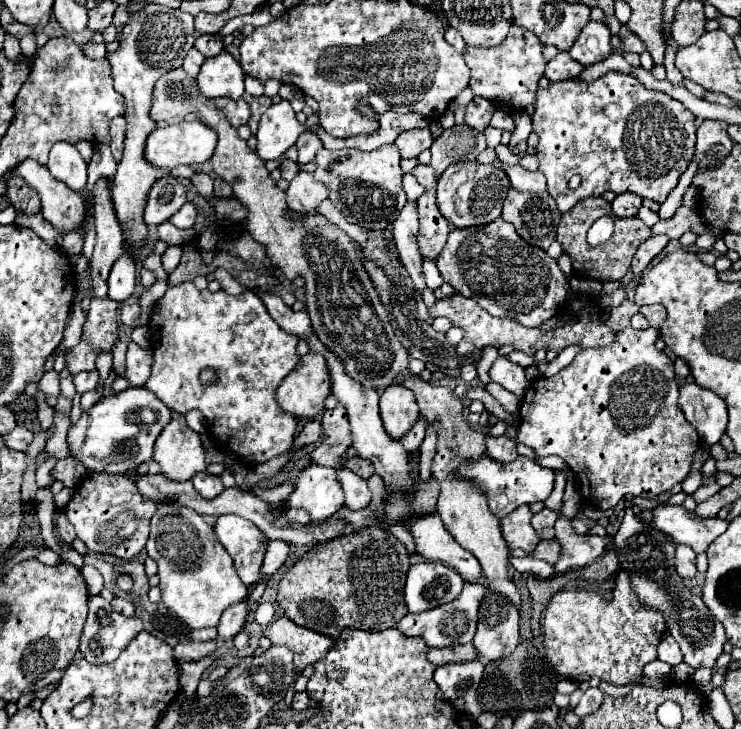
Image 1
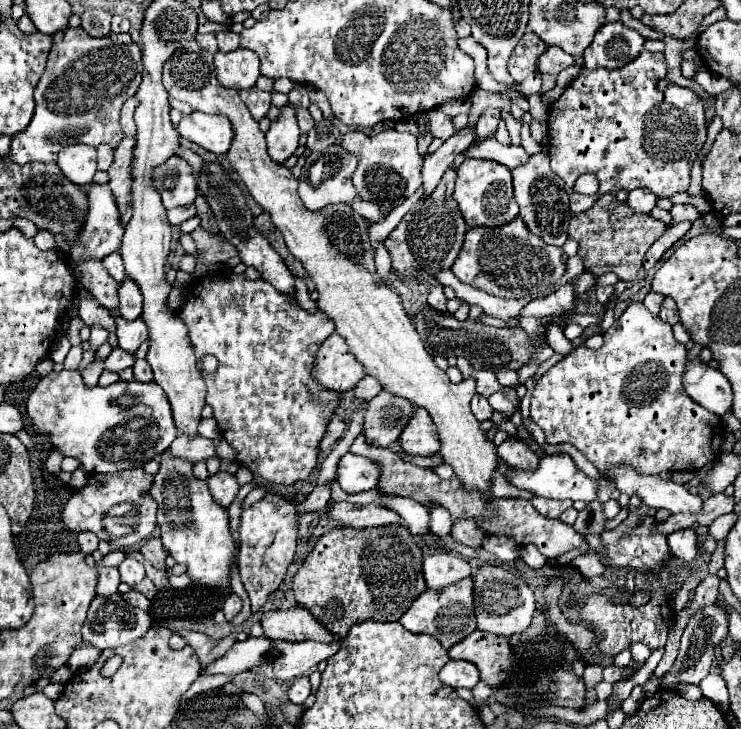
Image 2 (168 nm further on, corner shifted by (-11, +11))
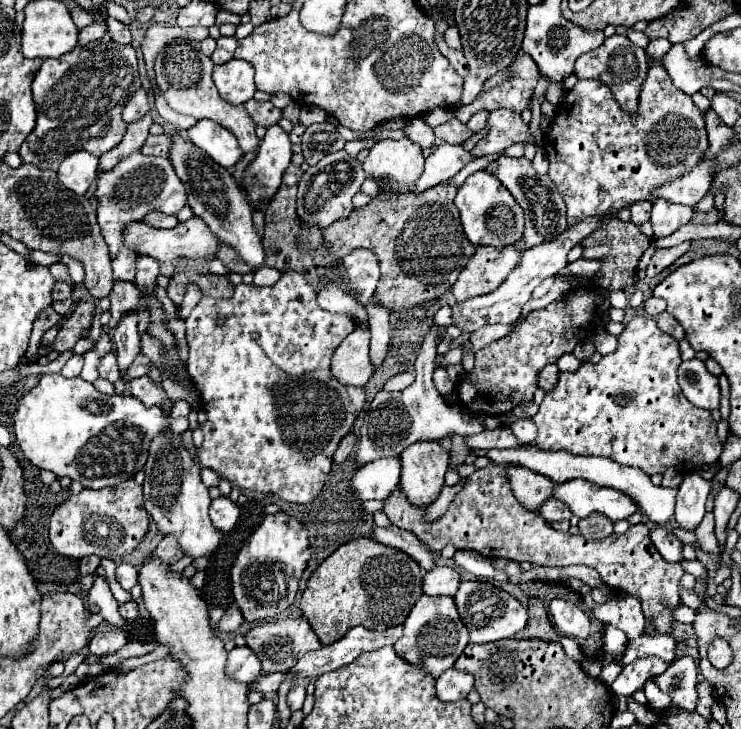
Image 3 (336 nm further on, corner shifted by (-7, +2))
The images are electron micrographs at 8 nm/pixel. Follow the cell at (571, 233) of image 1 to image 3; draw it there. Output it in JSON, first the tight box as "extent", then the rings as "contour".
{"extent":[581,219,651,291],"contour":[[[611,219],[607,221],[603,227],[599,227],[595,233],[591,233],[591,237],[583,239],[581,241],[585,251],[583,251],[583,257],[587,259],[601,259],[603,261],[603,267],[601,271],[593,277],[595,283],[607,291],[613,291],[613,289],[625,289],[631,285],[631,277],[635,275],[635,269],[637,269],[637,263],[641,259],[641,255],[645,253],[645,249],[651,245],[651,239],[645,237],[637,225],[633,223],[625,223],[621,219]]]}

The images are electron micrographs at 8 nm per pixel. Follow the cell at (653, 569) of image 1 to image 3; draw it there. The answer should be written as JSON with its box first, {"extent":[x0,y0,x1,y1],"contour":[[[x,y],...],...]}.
{"extent":[651,657,697,713],"contour":[[[691,657],[673,661],[671,667],[661,675],[651,675],[657,687],[667,693],[683,711],[693,713],[697,701],[697,663]]]}

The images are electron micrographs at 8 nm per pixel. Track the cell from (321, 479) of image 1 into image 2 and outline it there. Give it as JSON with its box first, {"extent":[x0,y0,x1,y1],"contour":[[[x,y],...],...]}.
{"extent":[337,452,379,494],"contour":[[[347,452],[337,464],[337,482],[347,494],[357,494],[363,490],[377,488],[379,472],[371,460]]]}

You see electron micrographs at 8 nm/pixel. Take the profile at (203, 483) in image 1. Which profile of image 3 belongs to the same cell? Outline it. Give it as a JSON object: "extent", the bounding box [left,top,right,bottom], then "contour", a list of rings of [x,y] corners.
{"extent":[209,497,239,533],"contour":[[[219,497],[219,499],[215,499],[215,501],[211,503],[209,513],[211,513],[211,523],[213,523],[213,527],[215,527],[217,531],[221,531],[221,533],[229,533],[229,531],[235,527],[237,519],[239,519],[239,509],[237,509],[237,505],[235,505],[229,497]]]}

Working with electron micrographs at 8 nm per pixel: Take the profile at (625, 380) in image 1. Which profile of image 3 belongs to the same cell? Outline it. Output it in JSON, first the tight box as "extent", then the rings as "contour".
{"extent":[533,317,723,475],"contour":[[[633,317],[611,355],[605,355],[597,365],[585,361],[577,373],[561,373],[559,385],[545,395],[539,413],[533,417],[533,423],[539,429],[535,445],[541,449],[563,449],[575,455],[609,457],[621,465],[639,467],[647,475],[663,473],[667,467],[685,471],[691,457],[693,467],[717,463],[723,451],[723,443],[717,437],[717,423],[713,421],[711,411],[699,409],[683,397],[677,383],[679,363],[679,343],[663,333],[655,319]]]}

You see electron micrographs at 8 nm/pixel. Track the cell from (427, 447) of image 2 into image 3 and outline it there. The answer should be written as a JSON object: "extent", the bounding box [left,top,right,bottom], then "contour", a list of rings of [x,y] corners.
{"extent":[401,441,449,507],"contour":[[[421,441],[401,453],[401,489],[415,507],[429,507],[445,487],[449,453],[437,441]]]}

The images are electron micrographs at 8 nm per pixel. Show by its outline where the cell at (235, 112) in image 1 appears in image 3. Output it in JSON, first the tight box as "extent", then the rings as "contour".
{"extent":[245,99,283,127],"contour":[[[255,99],[247,101],[245,103],[245,109],[247,113],[253,117],[253,121],[257,125],[263,125],[263,127],[271,127],[271,125],[277,125],[277,121],[283,117],[281,109],[277,109],[273,103],[259,103]]]}

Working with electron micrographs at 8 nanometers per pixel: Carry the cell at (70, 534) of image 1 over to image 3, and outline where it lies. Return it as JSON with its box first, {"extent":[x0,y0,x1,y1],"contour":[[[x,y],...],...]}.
{"extent":[79,557,101,575],"contour":[[[85,557],[83,561],[79,561],[79,571],[81,575],[93,575],[99,565],[101,565],[99,557]]]}

